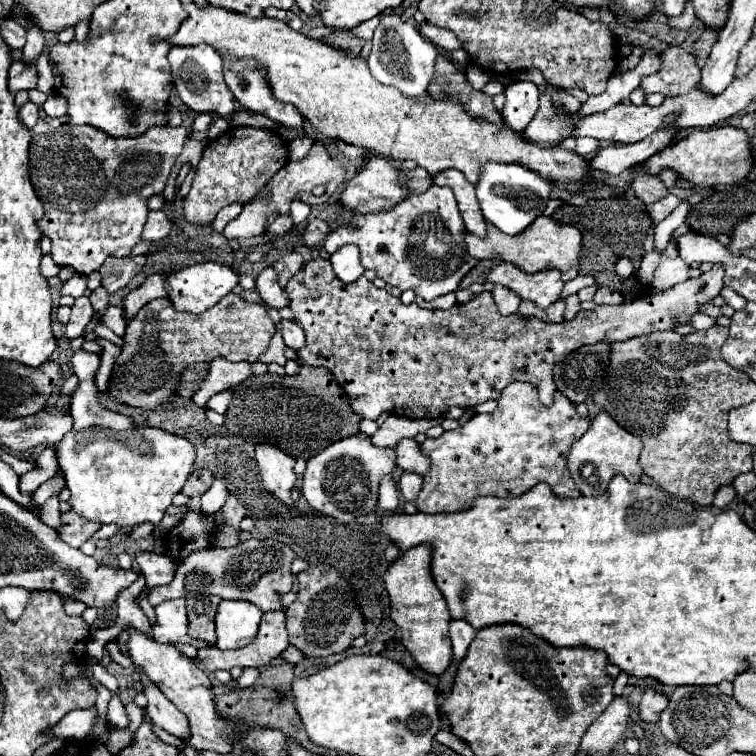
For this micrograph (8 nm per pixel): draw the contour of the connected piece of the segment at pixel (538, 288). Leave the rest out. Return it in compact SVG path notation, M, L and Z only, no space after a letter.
M508 263L494 265L492 271L488 273L488 281L494 285L508 287L516 295L520 295L520 299L528 299L542 309L550 307L556 299L560 299L564 287L560 279L560 271L548 269L548 271L528 275Z

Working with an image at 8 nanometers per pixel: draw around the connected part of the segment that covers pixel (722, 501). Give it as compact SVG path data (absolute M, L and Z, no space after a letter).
M722 487L718 493L716 493L716 499L714 499L714 507L718 507L718 509L724 509L732 499L736 497L736 491L734 491L734 487Z

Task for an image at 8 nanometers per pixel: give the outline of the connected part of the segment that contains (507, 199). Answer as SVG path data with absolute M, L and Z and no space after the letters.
M486 163L482 167L482 179L476 185L476 193L480 209L490 225L498 227L506 235L520 235L524 229L528 229L534 223L536 217L544 213L546 203L550 201L552 195L552 185L520 165Z

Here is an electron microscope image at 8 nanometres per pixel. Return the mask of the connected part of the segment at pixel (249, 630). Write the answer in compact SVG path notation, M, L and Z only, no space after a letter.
M222 601L216 615L216 635L220 649L240 649L258 635L262 611L254 603Z

